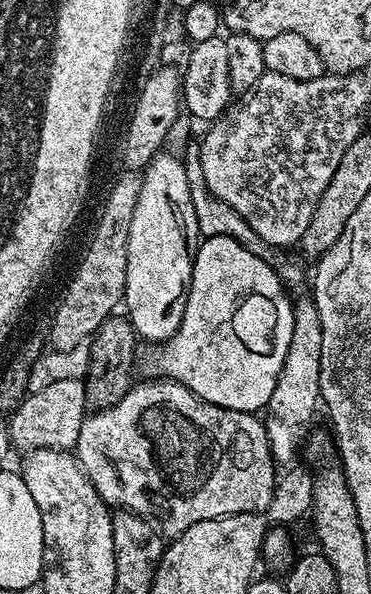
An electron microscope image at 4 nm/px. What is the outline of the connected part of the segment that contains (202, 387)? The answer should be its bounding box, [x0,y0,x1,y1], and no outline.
[157,236,294,412]

